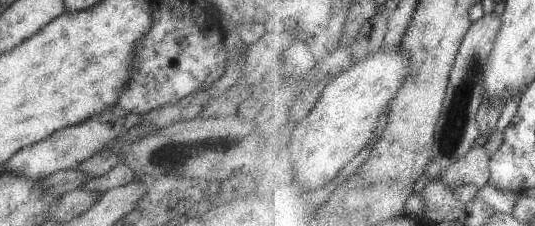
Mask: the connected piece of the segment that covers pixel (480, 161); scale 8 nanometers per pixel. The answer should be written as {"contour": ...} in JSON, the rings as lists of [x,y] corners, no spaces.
{"contour":[[[475,145],[466,156],[443,170],[439,179],[454,190],[470,183],[482,188],[491,180],[490,159],[484,146]]]}

